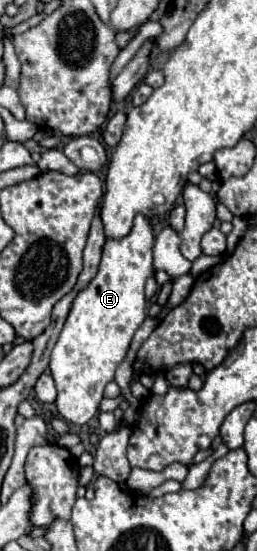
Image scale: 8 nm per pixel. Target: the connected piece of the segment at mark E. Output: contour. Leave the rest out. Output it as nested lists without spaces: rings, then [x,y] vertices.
[[[135,215],[135,225],[129,235],[121,239],[107,239],[103,245],[103,257],[97,275],[89,281],[85,289],[77,293],[77,297],[71,303],[67,321],[63,325],[63,331],[51,351],[51,375],[57,385],[57,411],[59,415],[73,423],[73,425],[85,425],[97,411],[99,403],[103,399],[103,389],[109,381],[115,377],[117,365],[125,359],[127,349],[131,345],[133,333],[139,329],[139,325],[145,321],[145,281],[155,273],[151,263],[151,249],[153,249],[153,227],[145,215]]]

